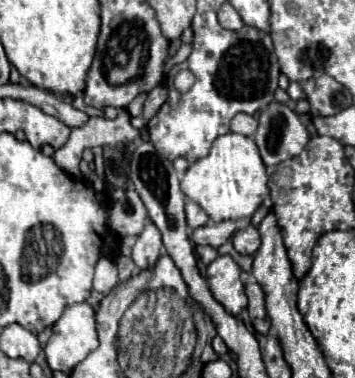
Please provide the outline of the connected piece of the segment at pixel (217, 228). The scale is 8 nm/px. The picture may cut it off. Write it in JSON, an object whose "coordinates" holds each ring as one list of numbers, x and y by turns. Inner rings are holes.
{"coordinates":[[220,221,220,223,206,223,198,229,194,229,190,233,190,237,196,245,210,245,210,247,218,249,234,235,234,231,236,231,234,221]]}

